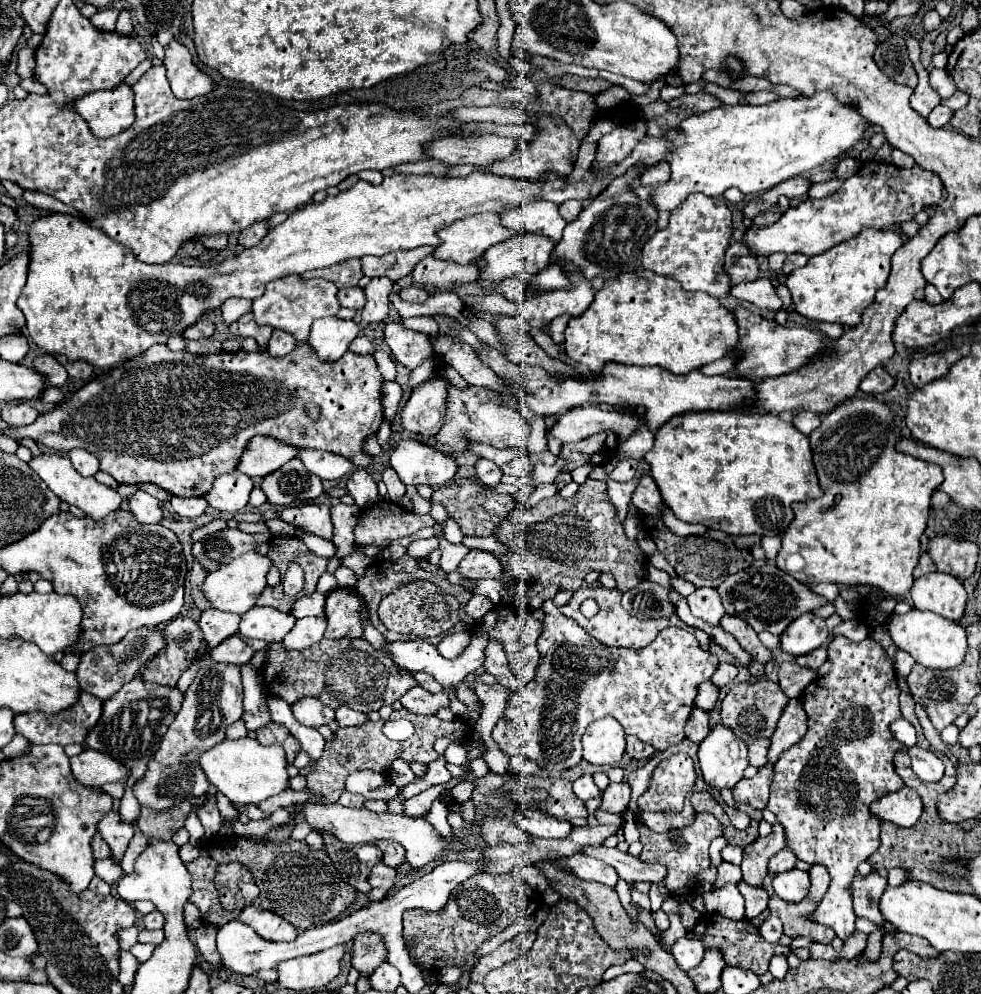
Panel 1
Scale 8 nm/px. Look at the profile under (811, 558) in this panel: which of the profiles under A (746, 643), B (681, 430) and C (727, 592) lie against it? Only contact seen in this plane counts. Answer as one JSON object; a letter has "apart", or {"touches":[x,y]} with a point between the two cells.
{"A":"apart","B":{"touches":[818,484]},"C":{"touches":[791,575]}}

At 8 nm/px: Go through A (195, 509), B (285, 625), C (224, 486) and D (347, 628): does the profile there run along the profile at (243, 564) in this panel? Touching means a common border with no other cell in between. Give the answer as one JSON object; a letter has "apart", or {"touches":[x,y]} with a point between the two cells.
{"A":"apart","B":{"touches":[247,610]},"C":"apart","D":"apart"}

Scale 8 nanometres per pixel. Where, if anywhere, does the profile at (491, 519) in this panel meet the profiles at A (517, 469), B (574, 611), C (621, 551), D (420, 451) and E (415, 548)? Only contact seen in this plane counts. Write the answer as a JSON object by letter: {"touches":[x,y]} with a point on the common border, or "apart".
{"A":"apart","B":"apart","C":{"touches":[505,518]},"D":{"touches":[444,484]},"E":"apart"}

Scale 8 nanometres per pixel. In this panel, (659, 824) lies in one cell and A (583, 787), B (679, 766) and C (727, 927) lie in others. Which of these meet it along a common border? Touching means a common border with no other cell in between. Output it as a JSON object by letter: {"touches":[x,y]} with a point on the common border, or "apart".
{"A":"apart","B":{"touches":[661,812]},"C":"apart"}

